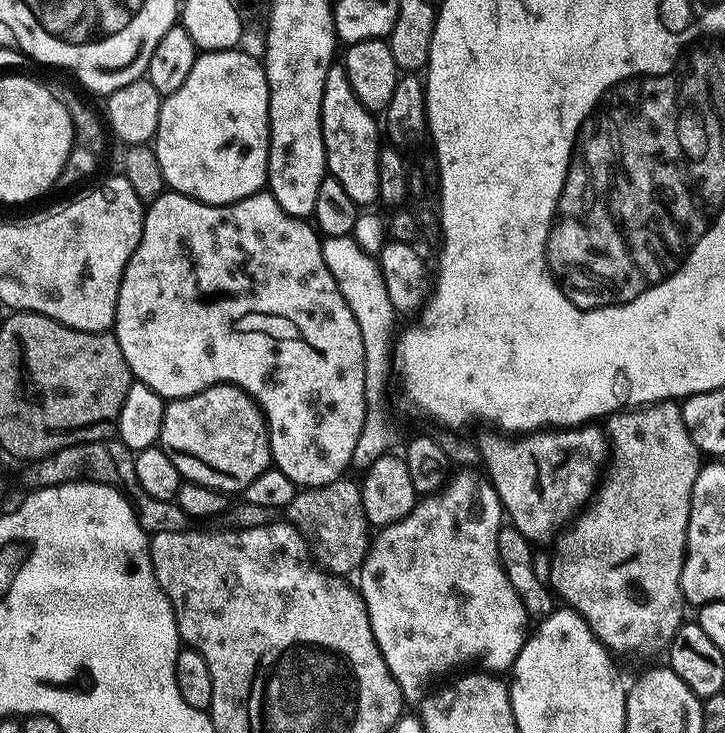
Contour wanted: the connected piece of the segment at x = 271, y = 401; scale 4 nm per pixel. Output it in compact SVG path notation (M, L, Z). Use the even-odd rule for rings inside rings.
M165 190L147 205L138 250L134 250L122 274L114 325L116 341L118 346L122 346L122 358L126 358L126 366L130 366L133 377L139 383L150 386L150 390L164 397L165 401L198 394L215 384L236 384L243 392L253 396L268 420L272 464L301 489L326 486L341 479L347 473L344 471L352 468L354 448L370 409L367 402L362 333L338 288L334 274L326 264L321 241L319 231L307 219L291 216L282 210L282 206L278 206L272 193L267 190L255 192L253 196L233 204L207 204L181 192Z

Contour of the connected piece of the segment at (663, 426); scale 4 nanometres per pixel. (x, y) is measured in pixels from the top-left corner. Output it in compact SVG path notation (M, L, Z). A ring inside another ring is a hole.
M674 400L613 412L606 420L606 435L610 441L610 467L592 499L555 541L550 584L555 595L588 623L609 652L652 656L667 649L686 620L680 579L688 545L690 498L702 467L702 453L694 446L690 430L686 430L681 405Z

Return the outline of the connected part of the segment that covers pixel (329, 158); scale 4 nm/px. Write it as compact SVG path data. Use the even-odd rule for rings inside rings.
M334 66L330 74L326 74L326 86L322 90L322 138L326 146L327 175L330 175L346 189L346 195L354 198L357 206L372 206L380 200L378 190L378 154L382 147L382 132L378 120L373 113L358 102L354 90L350 90L350 78L346 78L346 70L342 66Z

